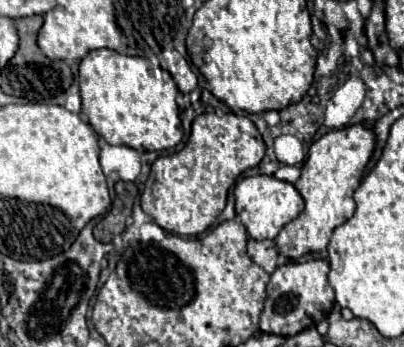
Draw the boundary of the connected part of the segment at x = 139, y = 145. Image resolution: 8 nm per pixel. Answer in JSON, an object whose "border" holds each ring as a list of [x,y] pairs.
{"border":[[[108,48],[90,52],[80,62],[82,112],[108,144],[124,144],[138,152],[174,148],[182,136],[178,118],[178,86],[169,72],[160,68],[157,57],[124,56]]]}

